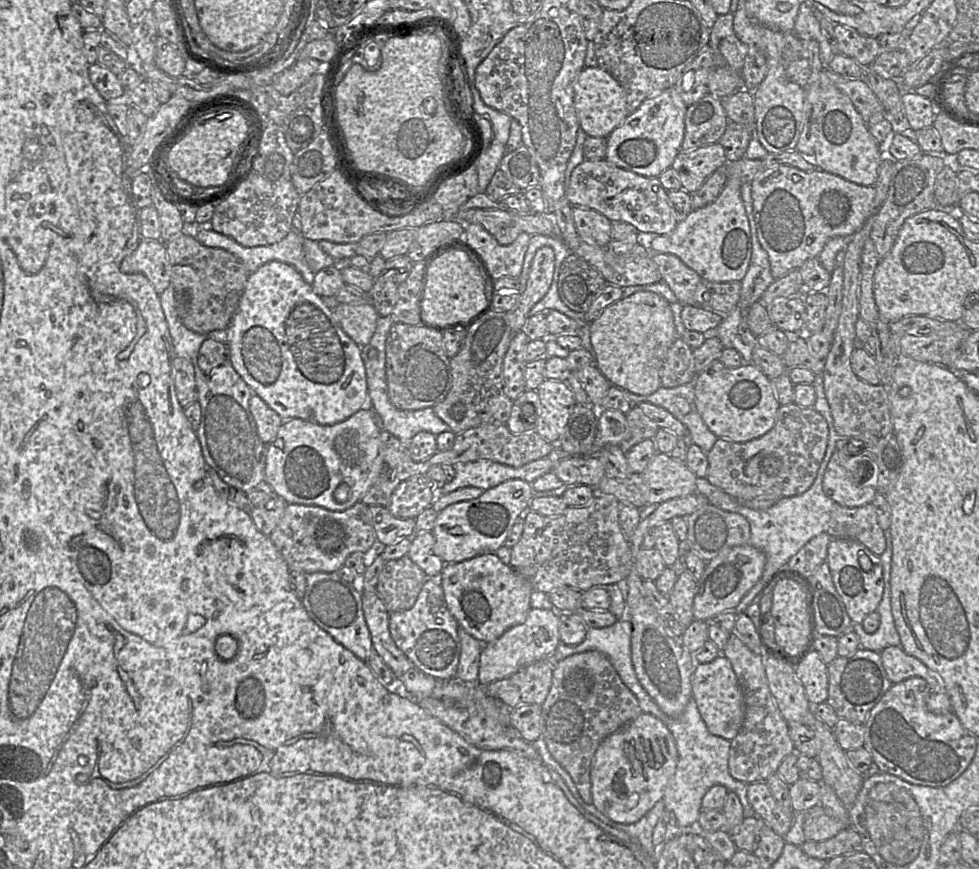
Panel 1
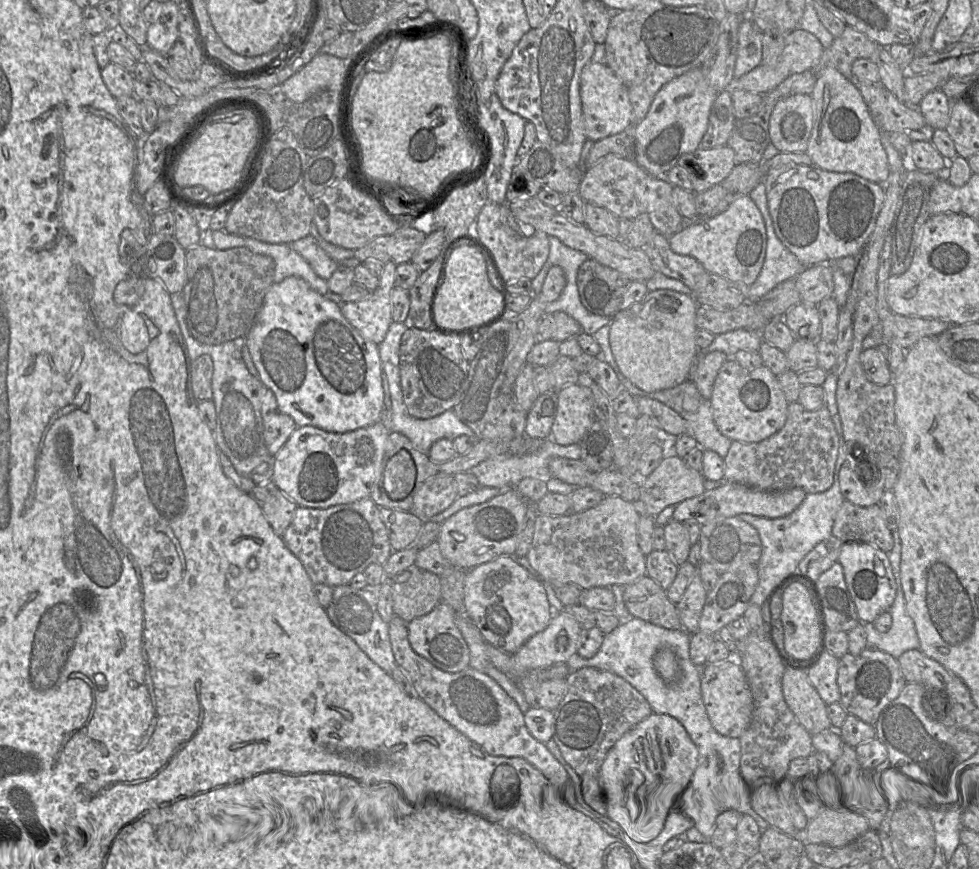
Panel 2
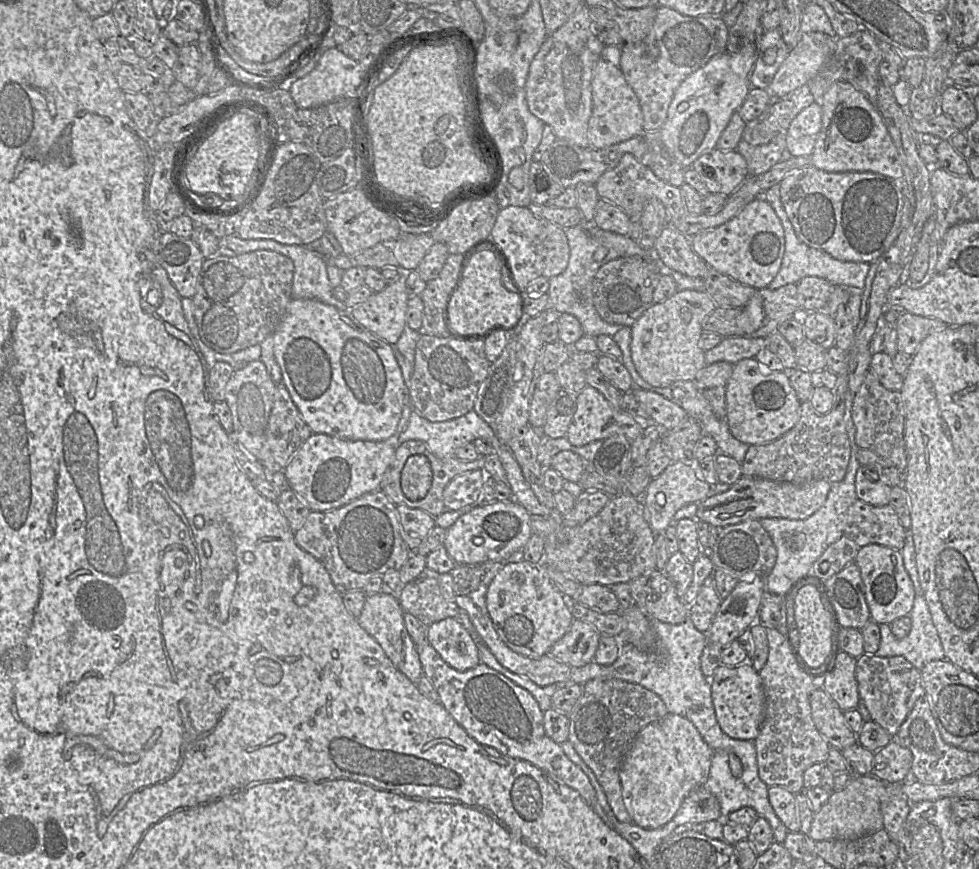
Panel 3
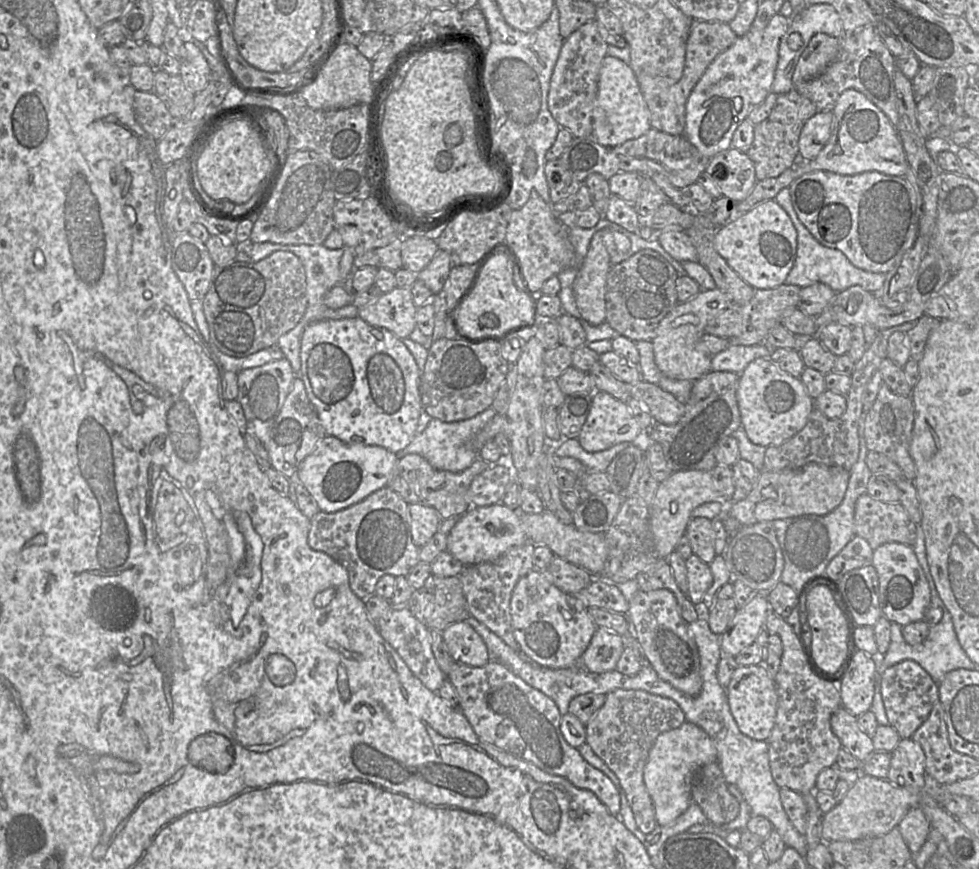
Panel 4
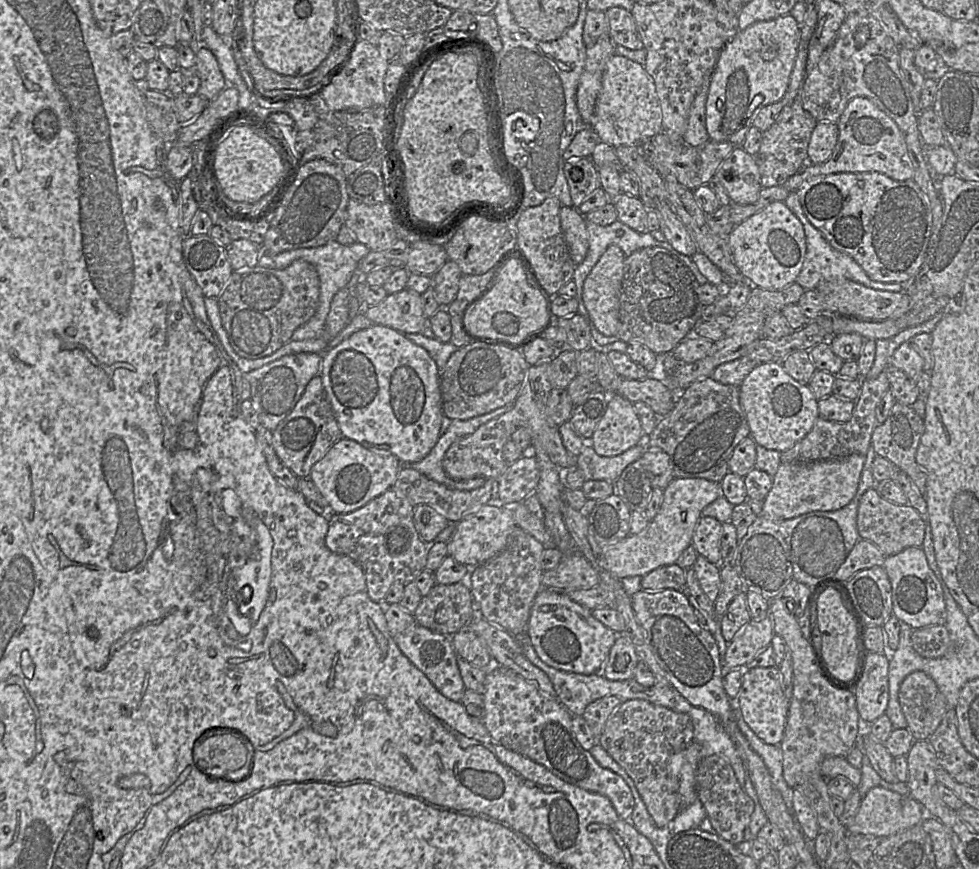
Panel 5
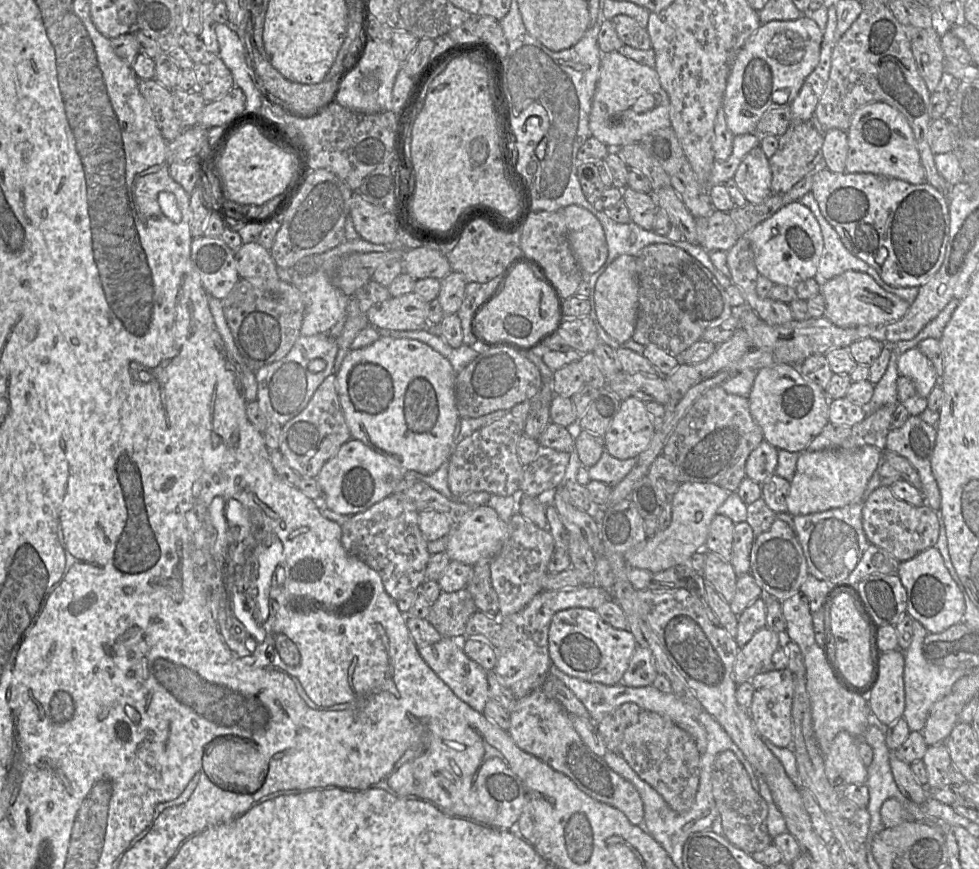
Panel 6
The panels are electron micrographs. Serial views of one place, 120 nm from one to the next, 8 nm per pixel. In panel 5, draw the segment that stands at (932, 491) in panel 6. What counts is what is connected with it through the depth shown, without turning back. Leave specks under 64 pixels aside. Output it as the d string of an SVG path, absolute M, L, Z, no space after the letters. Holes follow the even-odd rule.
M896 402L886 420L874 429L871 448L876 455L887 458L900 470L905 472L924 495L926 475L916 462L916 452L923 432L924 421L914 408Z

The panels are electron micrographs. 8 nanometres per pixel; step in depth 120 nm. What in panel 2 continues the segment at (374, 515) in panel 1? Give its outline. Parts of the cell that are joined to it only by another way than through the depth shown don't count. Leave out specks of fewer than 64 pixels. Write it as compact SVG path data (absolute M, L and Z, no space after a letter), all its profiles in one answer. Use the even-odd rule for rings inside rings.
M380 508L380 516L385 524L391 547L400 551L414 546L414 542L423 526L423 521L410 512Z

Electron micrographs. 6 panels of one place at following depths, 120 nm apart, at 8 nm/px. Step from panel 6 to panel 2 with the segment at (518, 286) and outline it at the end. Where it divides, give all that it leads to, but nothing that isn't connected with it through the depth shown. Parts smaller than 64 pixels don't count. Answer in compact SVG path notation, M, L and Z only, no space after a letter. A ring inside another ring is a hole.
M468 246L455 249L448 255L433 298L433 320L448 329L466 330L501 317L507 309L507 295L492 285L489 275L489 260L480 249Z

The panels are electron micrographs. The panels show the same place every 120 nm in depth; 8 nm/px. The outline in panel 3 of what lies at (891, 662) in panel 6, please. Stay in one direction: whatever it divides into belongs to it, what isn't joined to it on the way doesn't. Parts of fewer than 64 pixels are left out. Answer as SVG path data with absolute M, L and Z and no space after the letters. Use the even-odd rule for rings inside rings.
M840 650L833 672L818 680L822 689L843 711L857 709L861 703L855 669L856 658Z

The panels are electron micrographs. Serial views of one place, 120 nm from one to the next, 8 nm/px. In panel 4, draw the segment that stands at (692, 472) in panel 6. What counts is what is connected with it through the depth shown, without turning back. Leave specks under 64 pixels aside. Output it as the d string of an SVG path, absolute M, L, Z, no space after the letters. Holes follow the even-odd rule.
M727 371L708 372L693 382L689 400L684 404L684 415L677 423L653 423L649 430L644 431L644 440L657 442L662 446L666 462L673 472L710 472L717 465L716 453L721 442L741 426L736 400L738 376L739 374Z

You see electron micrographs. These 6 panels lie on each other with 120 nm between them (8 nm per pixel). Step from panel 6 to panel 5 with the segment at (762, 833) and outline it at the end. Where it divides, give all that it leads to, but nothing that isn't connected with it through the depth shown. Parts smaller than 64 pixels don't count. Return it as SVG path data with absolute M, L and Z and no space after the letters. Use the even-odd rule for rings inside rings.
M713 755L700 760L696 771L696 791L714 833L733 845L757 838L757 835L752 836L749 829L755 807L754 801L742 789L733 768L726 759Z

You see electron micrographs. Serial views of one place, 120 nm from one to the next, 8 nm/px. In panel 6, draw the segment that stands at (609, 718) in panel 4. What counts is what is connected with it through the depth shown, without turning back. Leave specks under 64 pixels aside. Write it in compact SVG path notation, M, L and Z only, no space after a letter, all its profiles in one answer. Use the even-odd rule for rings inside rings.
M641 710L637 720L625 729L618 754L643 781L661 795L670 809L680 813L693 805L700 781L700 753L694 738L669 718Z

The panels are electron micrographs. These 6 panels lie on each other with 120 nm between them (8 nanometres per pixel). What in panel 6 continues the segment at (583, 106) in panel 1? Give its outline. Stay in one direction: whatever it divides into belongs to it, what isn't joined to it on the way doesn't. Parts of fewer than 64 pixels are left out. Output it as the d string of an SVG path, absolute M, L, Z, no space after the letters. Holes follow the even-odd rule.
M618 51L604 53L600 62L598 80L589 114L589 128L592 135L610 150L638 143L646 135L670 126L670 100L661 87L658 74L654 68L641 65Z

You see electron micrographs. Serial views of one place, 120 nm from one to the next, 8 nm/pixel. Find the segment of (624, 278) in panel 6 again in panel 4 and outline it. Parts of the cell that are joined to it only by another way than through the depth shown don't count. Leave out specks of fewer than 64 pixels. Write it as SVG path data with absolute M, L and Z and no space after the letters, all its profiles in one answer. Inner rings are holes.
M603 230L597 232L590 243L588 252L582 262L581 267L577 273L576 279L573 285L573 292L578 309L582 317L591 325L597 326L605 322L606 320L606 281L607 275L612 267L610 262L610 255L606 246L603 243L603 237L605 232L611 232L609 230Z

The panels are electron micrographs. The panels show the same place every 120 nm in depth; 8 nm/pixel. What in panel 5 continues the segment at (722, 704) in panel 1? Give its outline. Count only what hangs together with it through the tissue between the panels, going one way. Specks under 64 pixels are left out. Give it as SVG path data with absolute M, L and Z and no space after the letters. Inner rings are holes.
M777 667L745 669L742 684L735 699L737 713L763 742L779 745L783 739L789 701L783 691L783 678Z

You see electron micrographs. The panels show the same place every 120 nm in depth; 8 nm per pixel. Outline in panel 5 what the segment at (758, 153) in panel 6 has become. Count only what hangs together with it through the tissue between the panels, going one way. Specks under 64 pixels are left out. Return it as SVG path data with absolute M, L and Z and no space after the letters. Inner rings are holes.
M741 147L734 148L714 176L733 204L748 205L758 200L762 189L759 168L754 156Z

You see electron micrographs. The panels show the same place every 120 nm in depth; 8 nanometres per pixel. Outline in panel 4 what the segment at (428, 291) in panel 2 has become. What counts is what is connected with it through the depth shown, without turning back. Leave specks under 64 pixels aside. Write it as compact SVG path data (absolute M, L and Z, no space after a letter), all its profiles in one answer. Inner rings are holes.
M478 263L454 265L442 290L433 294L431 299L435 310L433 340L439 338L463 340L455 326L454 312L457 305L470 292L479 269Z

